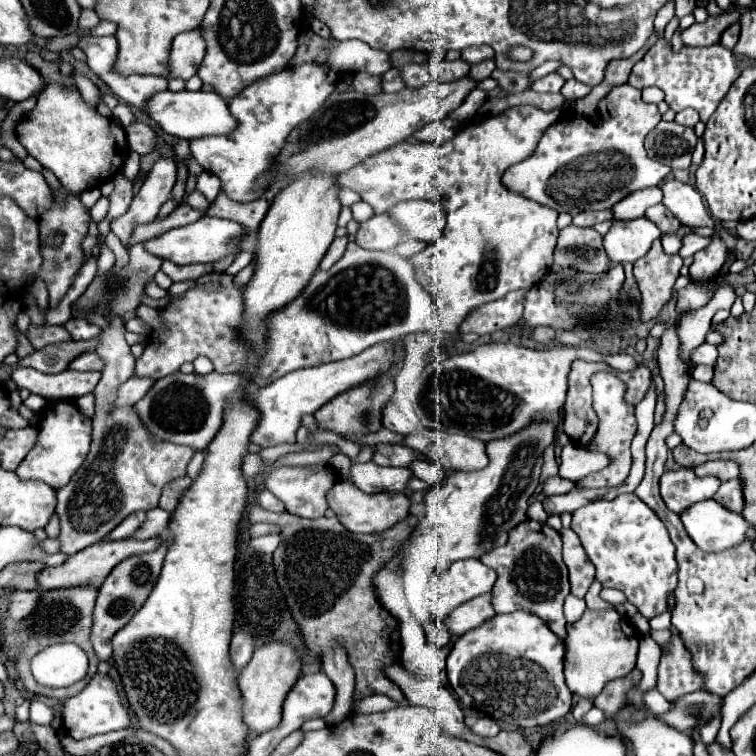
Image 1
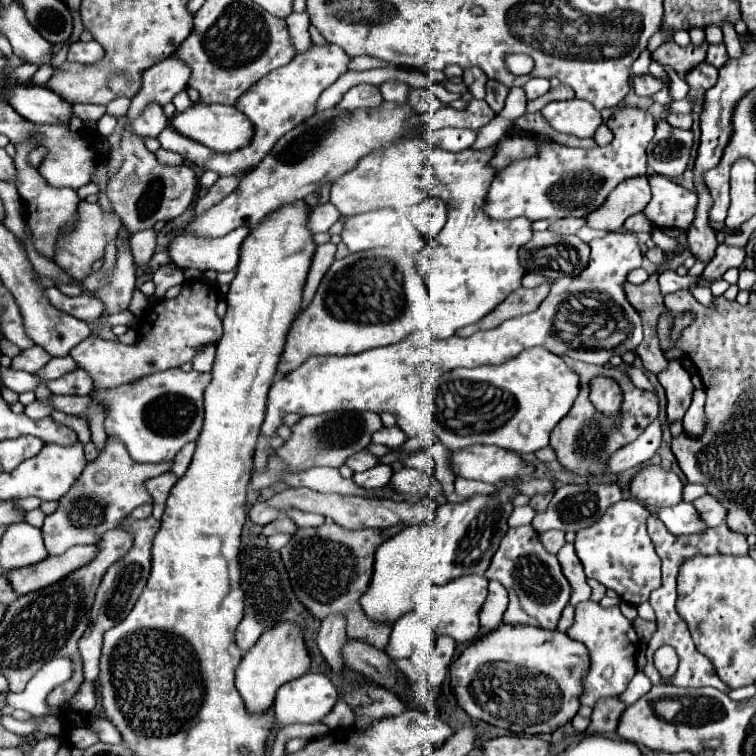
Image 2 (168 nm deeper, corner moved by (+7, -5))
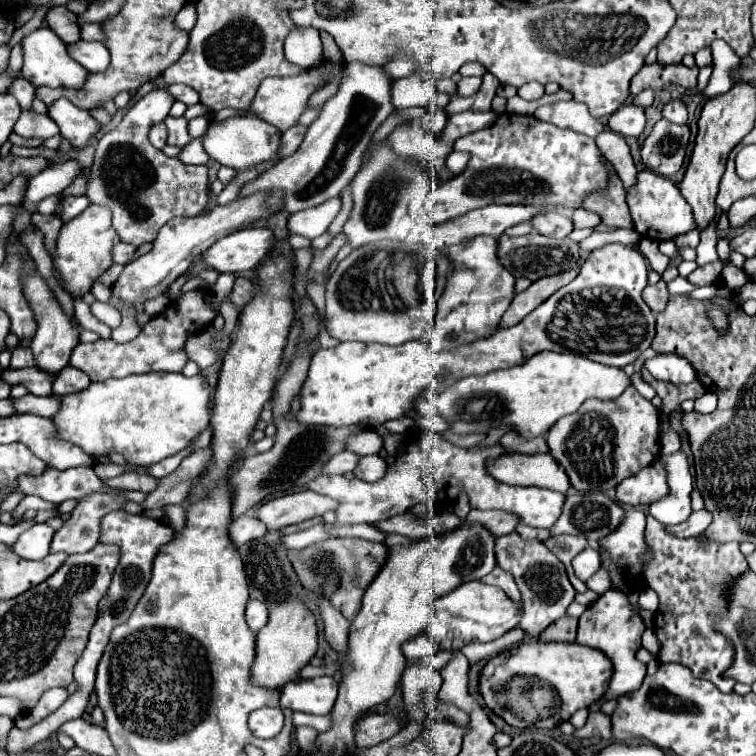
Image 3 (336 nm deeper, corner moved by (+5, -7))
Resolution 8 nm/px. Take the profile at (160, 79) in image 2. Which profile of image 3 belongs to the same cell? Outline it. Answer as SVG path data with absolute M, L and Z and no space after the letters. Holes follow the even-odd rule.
M156 83L156 87L124 115L120 125L98 141L96 159L90 167L86 197L96 205L110 207L120 239L136 247L154 241L168 219L200 215L208 203L208 169L204 165L184 165L178 159L170 159L148 141L148 129L168 117L172 103L174 97L166 85Z

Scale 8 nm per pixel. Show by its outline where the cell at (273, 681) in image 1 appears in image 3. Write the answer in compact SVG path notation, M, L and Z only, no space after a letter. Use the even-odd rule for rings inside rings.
M286 601L274 605L268 623L256 635L256 657L252 663L250 683L262 689L278 691L292 679L298 679L300 671L316 655L316 619L300 601Z

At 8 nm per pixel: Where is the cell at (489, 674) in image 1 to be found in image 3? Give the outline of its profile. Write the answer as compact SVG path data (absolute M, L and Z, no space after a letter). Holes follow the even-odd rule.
M526 639L518 647L492 657L482 667L478 693L486 709L516 729L552 729L568 721L574 711L590 707L594 699L598 701L610 675L612 663L598 649L578 643Z

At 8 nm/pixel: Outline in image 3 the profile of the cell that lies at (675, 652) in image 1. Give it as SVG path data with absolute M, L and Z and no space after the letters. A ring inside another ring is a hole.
M648 515L646 543L654 557L644 569L644 579L650 589L660 597L660 607L654 613L654 631L660 641L660 663L682 663L692 671L694 677L714 683L722 693L730 693L736 685L734 679L726 679L724 671L730 667L734 657L732 643L716 633L712 625L718 615L726 611L724 587L734 575L748 569L746 557L740 553L740 543L714 543L702 541L700 537L678 539L666 531L664 523L658 523Z

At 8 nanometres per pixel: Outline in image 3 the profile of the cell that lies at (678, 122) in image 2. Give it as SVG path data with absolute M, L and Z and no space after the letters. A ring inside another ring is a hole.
M670 101L662 109L662 115L664 115L664 119L668 119L672 123L678 123L678 125L686 125L686 121L688 121L688 111L686 111L682 101Z

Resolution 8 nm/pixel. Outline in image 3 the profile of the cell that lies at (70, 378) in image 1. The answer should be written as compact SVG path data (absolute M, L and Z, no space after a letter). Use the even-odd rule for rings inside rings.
M64 367L56 381L54 381L54 395L56 397L64 397L64 395L72 395L78 391L84 391L90 385L88 375L84 375L84 371L76 369L76 367Z

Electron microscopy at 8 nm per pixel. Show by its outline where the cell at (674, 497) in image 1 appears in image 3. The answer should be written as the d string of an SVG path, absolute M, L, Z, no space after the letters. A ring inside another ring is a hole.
M656 459L650 467L644 467L638 475L624 479L616 487L616 501L624 505L650 505L654 499L662 499L668 491L666 467Z

